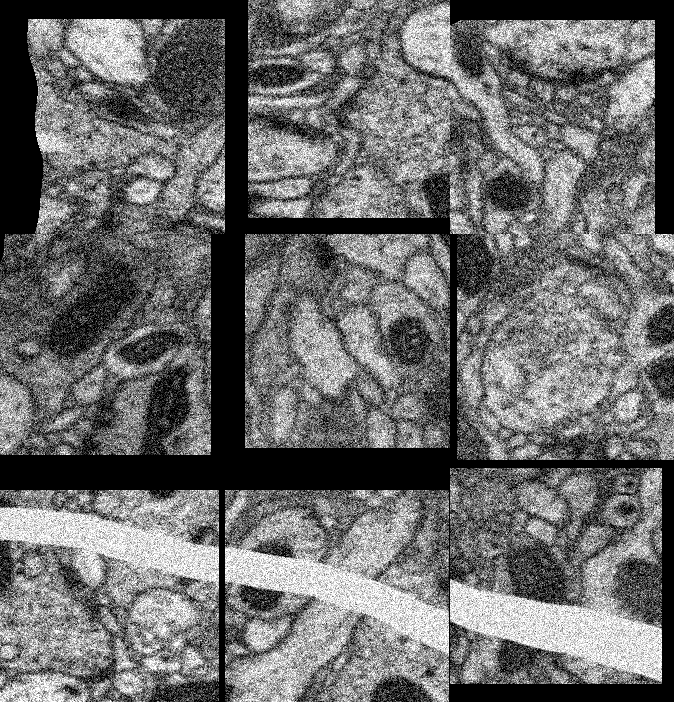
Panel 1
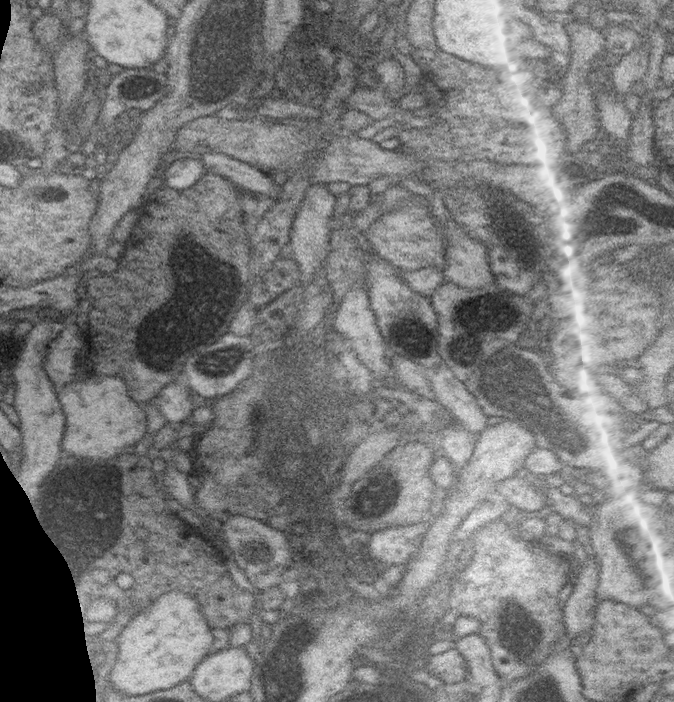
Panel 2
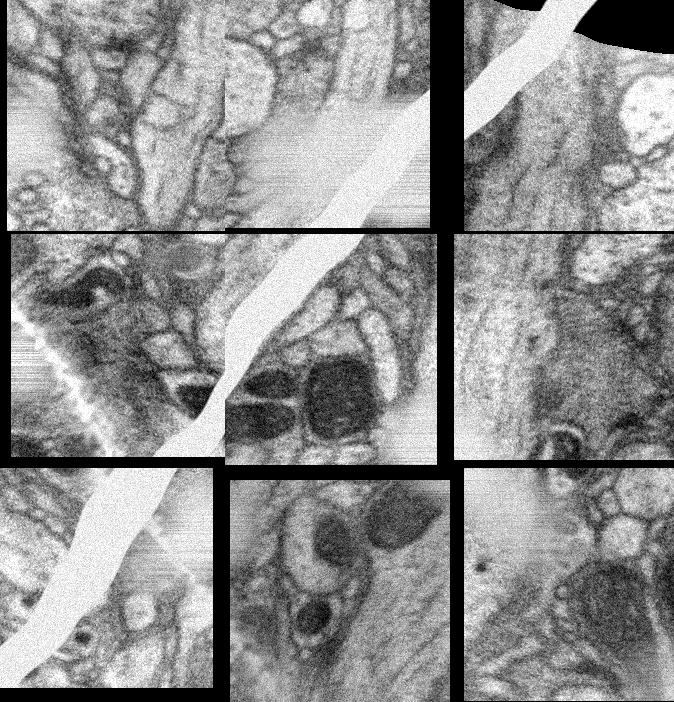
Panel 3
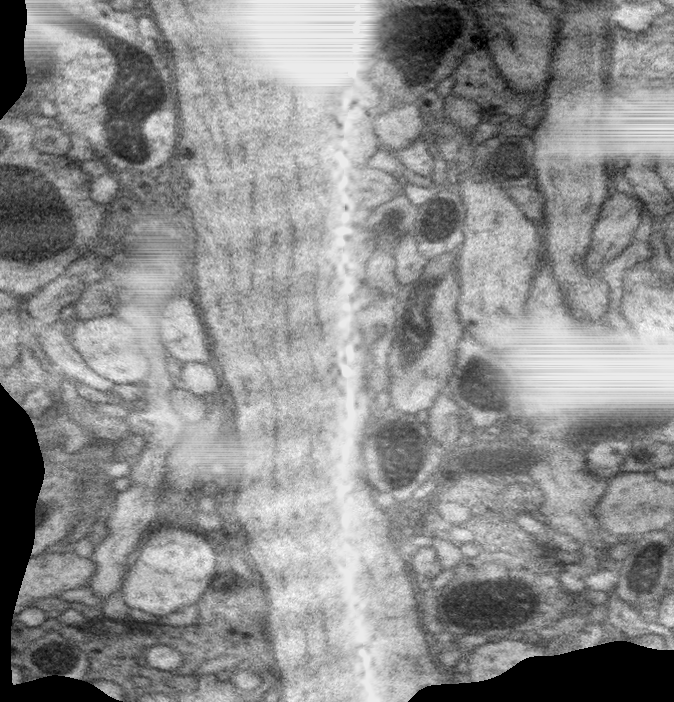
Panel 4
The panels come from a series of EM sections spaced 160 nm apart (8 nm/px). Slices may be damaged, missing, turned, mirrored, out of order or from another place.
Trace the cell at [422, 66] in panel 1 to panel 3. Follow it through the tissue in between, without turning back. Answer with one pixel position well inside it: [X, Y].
[238, 83]

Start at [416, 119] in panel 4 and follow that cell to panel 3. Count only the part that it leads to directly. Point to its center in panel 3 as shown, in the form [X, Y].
[322, 306]

